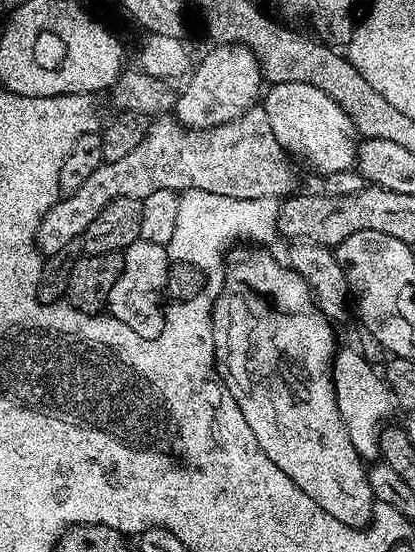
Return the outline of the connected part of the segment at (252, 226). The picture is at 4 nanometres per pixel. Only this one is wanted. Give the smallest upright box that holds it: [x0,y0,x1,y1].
[169,189,278,276]

